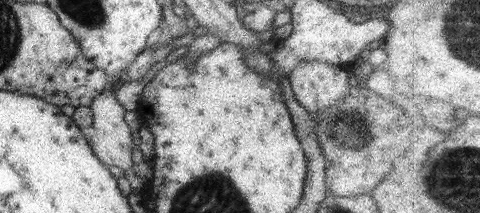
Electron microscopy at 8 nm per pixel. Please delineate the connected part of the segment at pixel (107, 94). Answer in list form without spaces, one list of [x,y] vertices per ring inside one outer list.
[[[109,84],[105,89],[90,103],[90,108],[93,114],[92,128],[95,130],[95,134],[91,136],[89,140],[89,145],[93,150],[94,157],[98,161],[102,162],[104,166],[114,166],[122,173],[124,173],[124,178],[128,181],[131,192],[140,192],[142,190],[142,184],[144,184],[144,179],[137,176],[132,171],[132,139],[130,137],[130,129],[124,119],[122,119],[123,114],[126,110],[116,102],[114,98],[114,93],[117,84]]]

